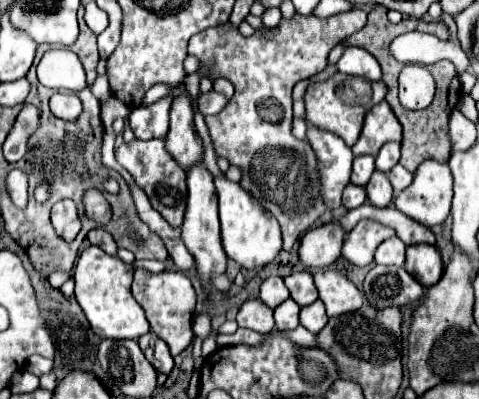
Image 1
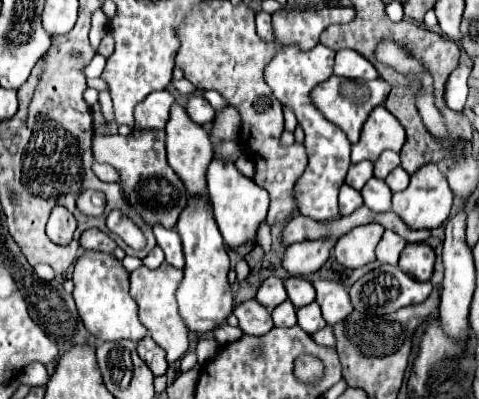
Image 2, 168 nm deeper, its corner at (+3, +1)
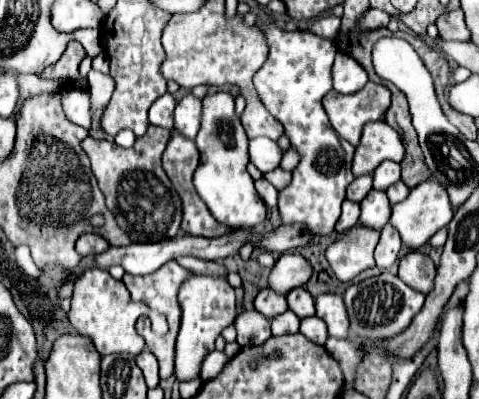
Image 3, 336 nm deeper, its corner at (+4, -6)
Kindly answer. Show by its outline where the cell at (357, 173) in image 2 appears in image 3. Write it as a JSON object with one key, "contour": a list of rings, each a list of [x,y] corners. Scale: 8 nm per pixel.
{"contour":[[[370,174],[358,176],[358,178],[354,178],[354,182],[348,186],[346,198],[352,200],[352,202],[362,202],[362,198],[368,194],[370,188],[372,188],[372,176],[370,176]]]}

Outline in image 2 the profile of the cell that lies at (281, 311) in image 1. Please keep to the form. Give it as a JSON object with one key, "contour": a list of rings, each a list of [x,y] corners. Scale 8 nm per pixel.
{"contour":[[[285,301],[277,309],[273,309],[273,321],[275,321],[277,327],[293,327],[293,325],[297,325],[293,303],[291,301]]]}

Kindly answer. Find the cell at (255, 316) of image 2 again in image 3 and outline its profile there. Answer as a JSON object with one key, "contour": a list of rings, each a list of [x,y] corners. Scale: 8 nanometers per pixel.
{"contour":[[[256,310],[238,314],[234,320],[234,326],[238,332],[236,342],[240,346],[260,346],[272,336],[270,334],[270,320]]]}

